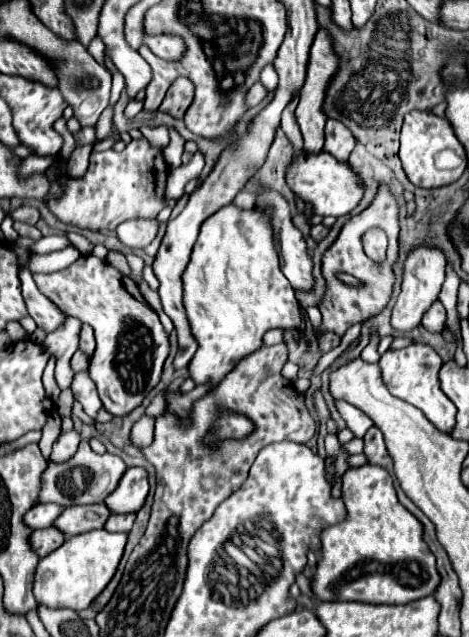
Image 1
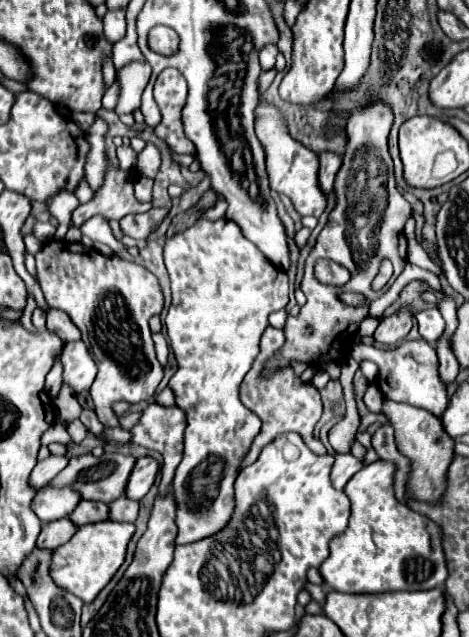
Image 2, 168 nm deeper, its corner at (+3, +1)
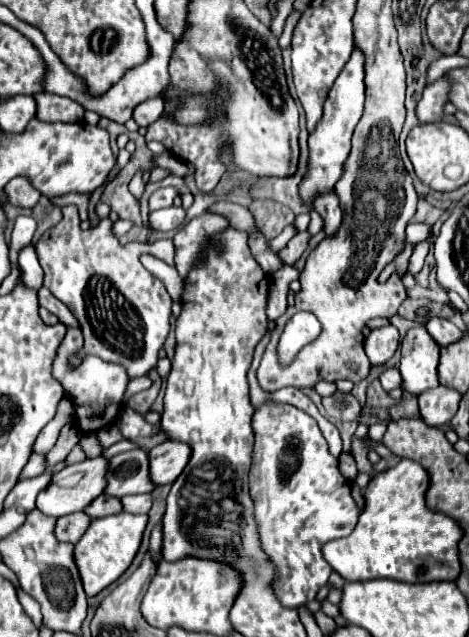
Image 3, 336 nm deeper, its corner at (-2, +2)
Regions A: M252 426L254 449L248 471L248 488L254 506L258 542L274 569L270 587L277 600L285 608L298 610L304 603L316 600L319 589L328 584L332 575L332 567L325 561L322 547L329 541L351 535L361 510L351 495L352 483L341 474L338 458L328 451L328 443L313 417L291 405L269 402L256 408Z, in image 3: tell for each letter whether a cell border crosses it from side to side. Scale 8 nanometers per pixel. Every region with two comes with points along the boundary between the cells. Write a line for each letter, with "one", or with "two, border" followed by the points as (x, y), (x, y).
A: one

